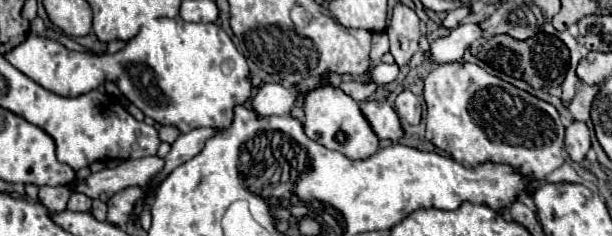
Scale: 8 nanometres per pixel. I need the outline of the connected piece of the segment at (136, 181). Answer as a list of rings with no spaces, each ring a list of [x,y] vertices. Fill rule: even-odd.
[[[151,155],[145,159],[129,159],[119,163],[117,167],[107,167],[99,173],[91,173],[77,185],[77,191],[85,193],[91,199],[107,201],[107,195],[111,199],[121,189],[127,189],[131,185],[147,185],[157,173],[163,171],[163,163],[165,161],[159,155]]]

